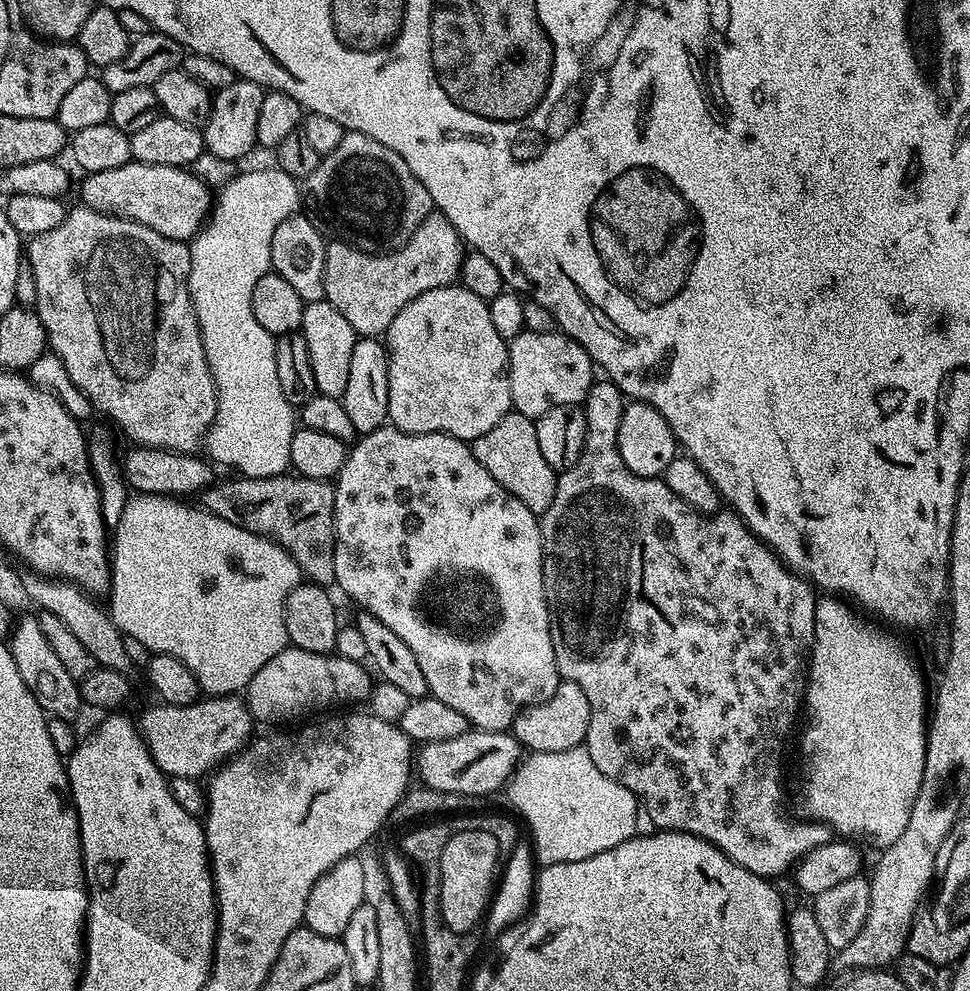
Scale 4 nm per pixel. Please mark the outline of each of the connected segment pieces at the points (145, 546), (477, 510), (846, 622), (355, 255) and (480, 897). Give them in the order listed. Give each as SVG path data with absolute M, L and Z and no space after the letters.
M136 494L129 499L126 510L122 510L122 518L114 530L114 543L110 548L110 571L112 574L110 615L112 621L118 625L125 636L138 638L138 642L144 643L154 654L170 654L170 658L178 658L178 662L182 662L182 666L189 668L190 674L194 674L194 678L198 678L201 693L207 694L209 697L230 696L247 689L250 678L254 678L254 674L258 674L258 670L262 670L262 666L266 666L266 662L270 662L270 658L278 655L283 648L289 647L284 607L286 598L302 582L302 573L298 562L294 562L294 558L281 544L274 543L267 536L259 536L257 532L242 530L238 526L204 511L203 507L191 508L188 504L191 503L170 496Z
M385 426L361 435L351 445L339 476L335 477L336 501L336 549L334 550L335 587L341 588L357 605L357 609L374 614L378 622L390 626L406 646L410 646L422 674L426 674L428 691L446 706L458 710L467 718L473 729L481 732L506 732L511 729L514 718L531 704L541 704L560 685L560 671L556 669L554 646L550 638L548 603L544 597L544 543L540 533L537 513L531 512L514 494L507 492L478 462L471 447L465 441L441 432L414 434L400 428Z
M831 594L816 601L808 683L802 701L806 712L808 708L808 729L800 740L800 752L804 755L800 808L807 819L827 824L833 833L857 841L869 840L883 850L906 830L910 806L918 794L928 745L926 717L930 700L924 697L920 668L907 652L892 637L856 615L857 609L851 603Z
M439 214L428 216L395 252L377 254L336 238L326 247L324 299L350 322L357 337L380 338L398 318L402 306L414 302L418 294L455 285L465 255L464 241L452 223Z
M486 830L453 831L449 835L440 859L440 913L449 930L468 934L479 920L481 923L485 919L501 864L498 842Z

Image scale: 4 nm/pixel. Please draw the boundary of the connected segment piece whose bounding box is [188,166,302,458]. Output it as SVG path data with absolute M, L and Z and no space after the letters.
M269 166L269 168L256 168L253 172L241 171L227 185L219 189L218 195L215 197L212 211L204 227L192 237L190 241L190 274L188 275L188 289L190 290L190 298L192 305L196 311L198 318L198 326L202 334L202 346L206 354L206 362L210 366L210 374L214 378L214 386L216 387L216 417L214 422L208 428L208 435L204 437L202 444L206 449L209 457L217 456L240 456L244 452L246 446L246 438L242 434L245 427L243 420L298 420L297 413L294 411L294 405L286 402L286 394L282 394L282 386L278 383L278 365L274 362L274 350L276 349L276 337L272 336L266 330L262 330L262 326L258 326L258 318L254 318L254 310L252 309L252 295L254 294L254 286L258 283L258 278L262 278L272 267L272 259L270 258L270 242L274 238L274 230L278 230L278 222L282 222L286 218L297 215L299 204L302 204L302 188L298 185L297 177L286 174L282 169Z

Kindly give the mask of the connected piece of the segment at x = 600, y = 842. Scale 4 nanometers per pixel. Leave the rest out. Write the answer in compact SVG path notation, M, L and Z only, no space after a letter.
M584 746L525 755L506 785L507 792L509 802L520 811L519 819L524 819L532 831L530 840L534 845L534 856L541 865L582 862L582 858L594 858L594 854L602 854L602 850L614 850L637 835L636 823L642 820L642 805L633 792L614 782L614 778L606 778L606 774L594 766L594 758L590 758Z

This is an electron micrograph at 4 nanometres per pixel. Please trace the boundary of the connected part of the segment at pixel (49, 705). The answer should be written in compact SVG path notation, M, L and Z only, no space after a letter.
M35 615L24 616L15 621L10 632L10 647L14 666L18 666L18 674L22 674L22 682L26 682L26 690L34 694L34 702L42 706L42 710L49 717L57 720L77 719L82 701L80 698L80 686L77 680L70 678L66 666L54 654L50 642L46 642L46 634L42 634L42 626Z

